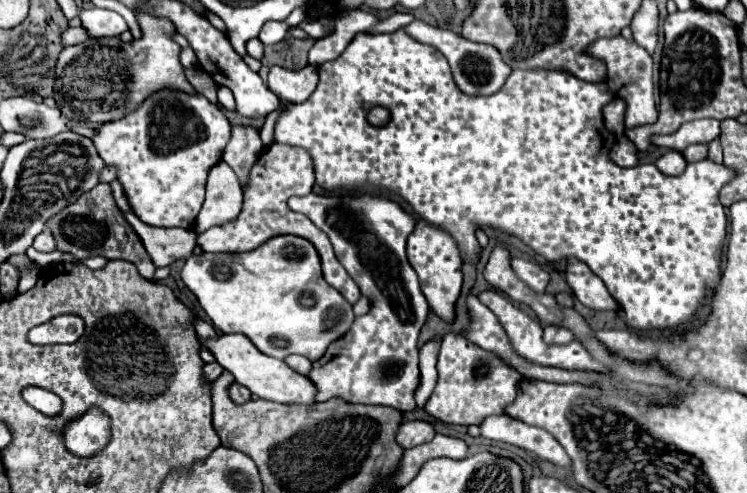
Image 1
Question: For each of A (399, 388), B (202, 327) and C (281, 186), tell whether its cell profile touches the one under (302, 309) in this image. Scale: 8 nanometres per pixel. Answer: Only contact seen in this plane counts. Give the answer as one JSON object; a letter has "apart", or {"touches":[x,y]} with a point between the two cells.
{"A":{"touches":[335,340]},"B":{"touches":[213,326]},"C":{"touches":[302,238]}}

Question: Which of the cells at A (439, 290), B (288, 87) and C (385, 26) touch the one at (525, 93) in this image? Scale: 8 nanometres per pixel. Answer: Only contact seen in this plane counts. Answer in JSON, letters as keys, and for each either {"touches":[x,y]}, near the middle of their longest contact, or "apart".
{"A":{"touches":[447,233]},"B":{"touches":[312,91]},"C":{"touches":[384,32]}}

